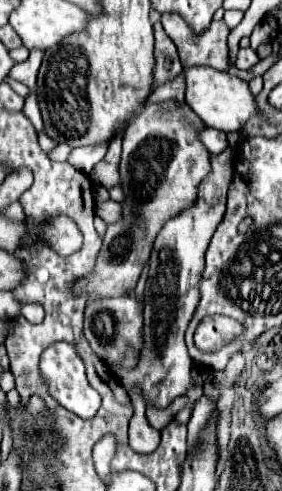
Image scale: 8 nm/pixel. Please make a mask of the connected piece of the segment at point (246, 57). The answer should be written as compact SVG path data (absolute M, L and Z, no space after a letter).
M239 48L239 52L237 52L237 62L235 62L237 68L249 70L249 68L255 66L257 62L259 62L259 58L257 58L257 54L255 54L253 48Z

